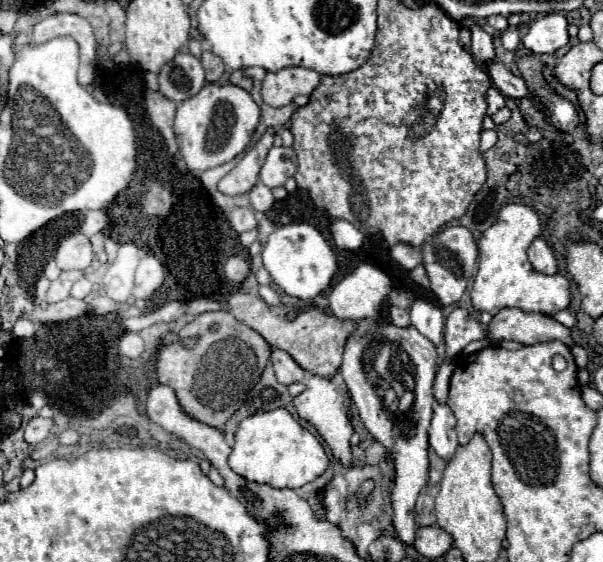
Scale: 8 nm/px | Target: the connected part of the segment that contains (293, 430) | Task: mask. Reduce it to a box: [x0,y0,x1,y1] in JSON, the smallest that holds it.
[228,408,328,488]

